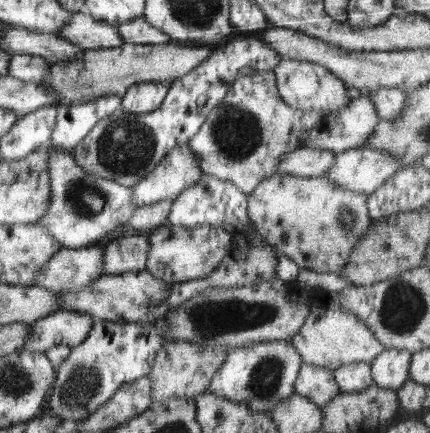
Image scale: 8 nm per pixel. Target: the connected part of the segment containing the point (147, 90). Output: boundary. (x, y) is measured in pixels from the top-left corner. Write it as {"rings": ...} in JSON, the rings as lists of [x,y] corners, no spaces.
{"rings":[[[155,81],[132,84],[123,95],[121,109],[135,114],[153,112],[161,106],[167,91],[163,83]]]}

